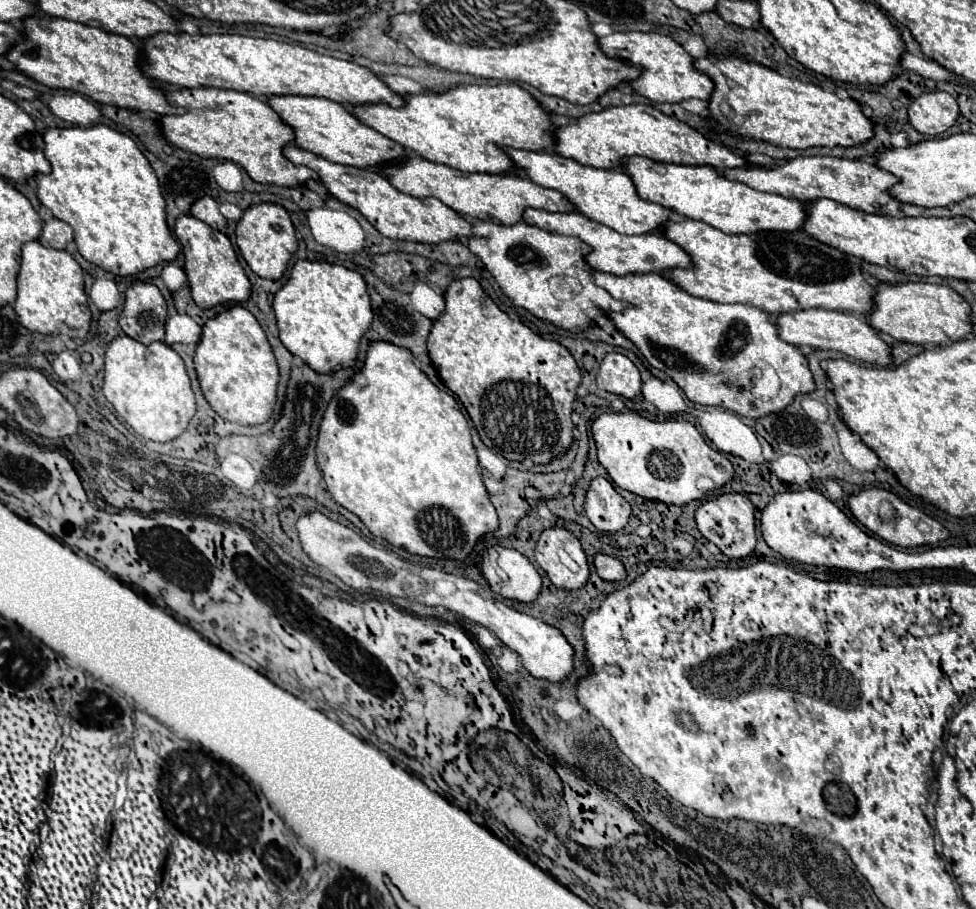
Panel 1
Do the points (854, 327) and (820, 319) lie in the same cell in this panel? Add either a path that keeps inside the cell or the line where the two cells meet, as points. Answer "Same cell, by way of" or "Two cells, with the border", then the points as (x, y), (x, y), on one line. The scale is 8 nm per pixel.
Same cell, by way of (840, 318)

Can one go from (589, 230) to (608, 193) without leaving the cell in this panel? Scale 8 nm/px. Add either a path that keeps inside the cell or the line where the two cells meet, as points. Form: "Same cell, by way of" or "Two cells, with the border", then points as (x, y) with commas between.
Two cells, with the border (575, 211), (619, 233)

